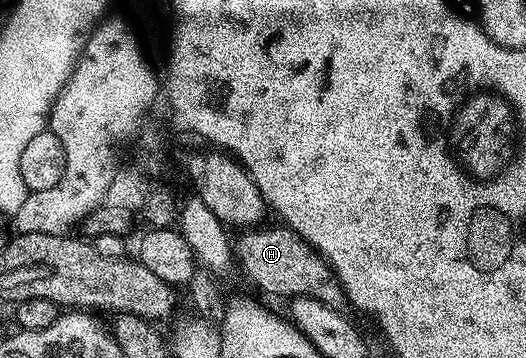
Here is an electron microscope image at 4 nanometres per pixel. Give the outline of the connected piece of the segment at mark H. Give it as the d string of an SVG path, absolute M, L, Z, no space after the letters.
M252 226L234 240L234 256L238 268L248 275L248 280L256 288L269 292L272 296L313 296L326 306L340 308L346 297L340 289L340 283L332 269L324 263L320 253L315 252L297 232L287 226L268 228L269 226Z

